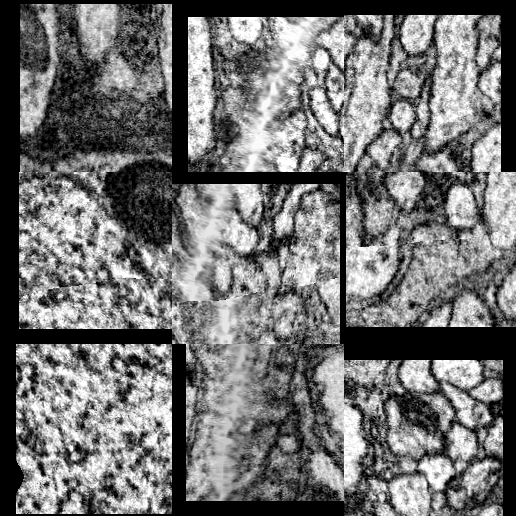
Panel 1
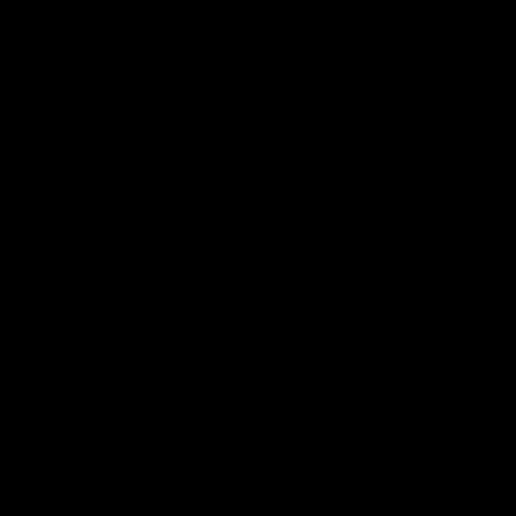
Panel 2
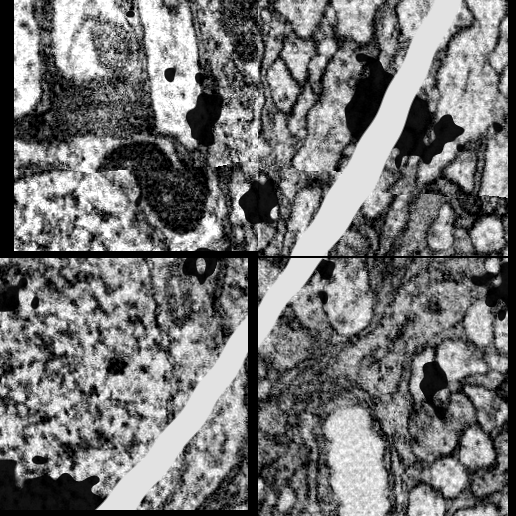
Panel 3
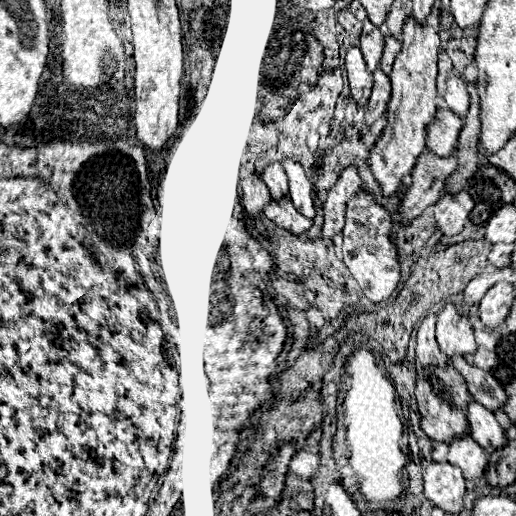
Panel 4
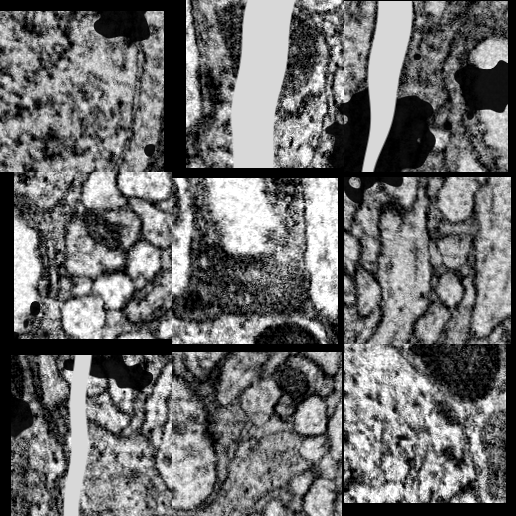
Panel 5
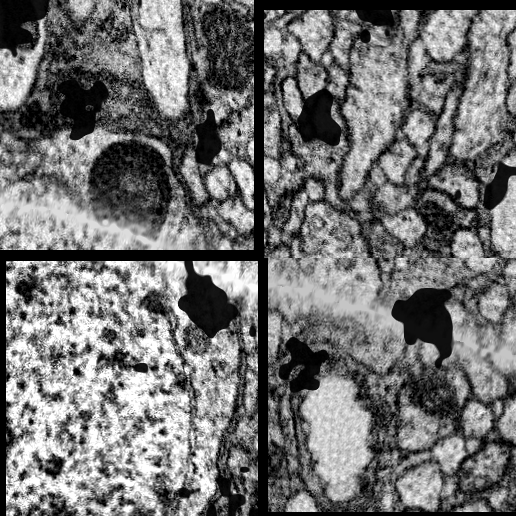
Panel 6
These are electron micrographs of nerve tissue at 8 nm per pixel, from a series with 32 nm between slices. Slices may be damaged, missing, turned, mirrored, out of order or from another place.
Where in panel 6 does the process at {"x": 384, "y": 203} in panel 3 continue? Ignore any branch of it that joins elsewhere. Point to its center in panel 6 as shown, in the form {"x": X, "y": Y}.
{"x": 375, "y": 107}

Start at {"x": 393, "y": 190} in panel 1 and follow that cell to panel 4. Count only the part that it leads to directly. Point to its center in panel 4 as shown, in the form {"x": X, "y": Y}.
{"x": 452, "y": 213}

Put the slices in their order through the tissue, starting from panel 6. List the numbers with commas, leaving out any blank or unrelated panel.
6, 1, 5, 4, 3

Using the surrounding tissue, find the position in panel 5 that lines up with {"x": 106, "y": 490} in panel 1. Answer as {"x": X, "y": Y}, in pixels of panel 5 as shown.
{"x": 49, "y": 152}

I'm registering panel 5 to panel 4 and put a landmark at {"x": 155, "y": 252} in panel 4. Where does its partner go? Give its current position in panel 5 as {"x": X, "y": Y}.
{"x": 489, "y": 428}

